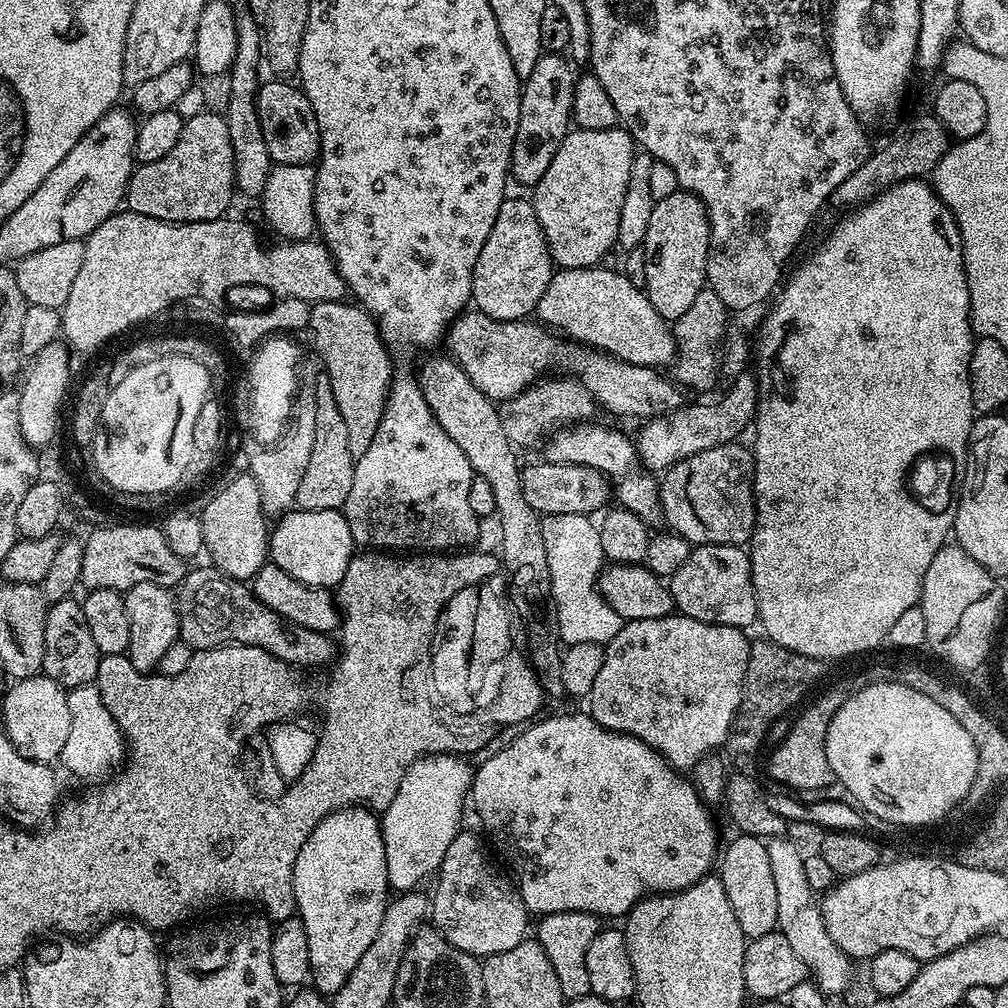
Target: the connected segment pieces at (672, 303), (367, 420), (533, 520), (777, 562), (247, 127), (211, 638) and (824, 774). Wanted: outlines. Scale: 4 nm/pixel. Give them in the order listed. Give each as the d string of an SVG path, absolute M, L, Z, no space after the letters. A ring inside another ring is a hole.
M681 190L670 194L670 198L656 201L642 245L646 262L643 291L667 322L682 318L682 314L690 310L694 298L706 287L709 242L708 211L694 193Z
M327 300L311 305L307 331L312 332L312 344L320 351L318 360L323 375L330 382L330 390L334 390L334 402L338 402L338 410L346 422L350 454L355 461L362 458L370 442L374 442L378 422L382 422L384 403L388 401L388 386L394 369L376 321L359 303L348 303L344 300Z
M436 356L421 366L418 371L420 389L438 426L442 426L448 437L462 449L462 454L470 458L473 473L479 479L490 482L496 503L495 515L500 516L499 551L502 553L503 567L506 572L508 568L512 575L517 604L525 607L523 613L527 617L535 617L538 611L532 604L549 599L547 552L540 524L542 516L526 502L520 481L522 464L516 461L517 449L506 438L506 430L502 430L499 407L486 398L486 394L482 394L474 382L470 382L455 360L444 356Z
M919 178L898 181L891 188L877 193L872 200L866 201L860 207L853 207L843 214L845 216L833 226L832 233L805 258L804 264L798 265L793 270L792 277L790 277L790 272L787 279L783 281L778 295L771 301L771 304L773 303L772 309L769 310L768 317L765 318L764 325L760 328L760 337L754 340L754 358L756 362L757 360L759 362L757 368L754 368L754 375L759 381L759 400L754 419L756 441L750 444L750 451L754 462L754 482L752 485L756 499L756 525L752 531L752 539L746 545L746 551L752 571L752 585L756 591L758 620L761 625L764 623L763 635L778 646L786 646L786 650L794 650L794 654L818 658L825 662L840 660L843 656L856 656L859 652L868 652L871 648L878 647L880 643L883 645L888 639L890 626L894 626L894 622L903 612L919 605L920 591L924 585L926 570L930 566L930 562L934 562L934 554L938 554L938 550L945 547L952 532L952 523L956 520L956 504L960 501L960 486L964 483L964 465L968 463L968 439L974 419L970 374L968 373L968 363L972 357L974 343L972 311L970 310L968 279L964 269L964 247L960 245L960 231L956 225L956 219L952 217L951 210L944 205L942 198L936 193L931 183ZM935 452L940 452L940 465L937 468L927 468L923 464L923 460L927 456L934 455Z
M236 12L238 46L234 50L234 62L226 73L228 80L228 105L222 108L226 126L230 130L230 146L234 146L235 187L248 196L259 197L263 193L268 175L274 167L270 150L266 150L266 138L262 138L262 126L258 122L256 93L260 90L260 64L262 68L262 24L248 12Z
M215 566L208 568L196 568L187 573L178 585L178 603L176 609L180 615L180 638L179 643L189 644L189 649L199 650L202 648L220 648L223 644L245 644L246 646L258 646L287 664L297 669L320 668L331 665L338 655L338 644L329 633L306 630L306 626L292 624L283 620L278 613L270 610L252 593L251 587L243 580L236 580L227 576Z
M840 688L840 692L832 692L832 696L820 692L815 697L816 701L793 722L792 729L781 738L780 745L769 756L767 753L768 776L776 786L801 794L800 792L816 792L819 788L826 787L828 783L833 783L830 762L826 762L826 730L834 714L849 696L851 693L848 688Z

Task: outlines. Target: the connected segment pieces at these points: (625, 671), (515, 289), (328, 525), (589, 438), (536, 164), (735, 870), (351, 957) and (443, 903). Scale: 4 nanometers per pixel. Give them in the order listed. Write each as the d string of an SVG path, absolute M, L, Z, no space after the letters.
M673 614L662 618L629 620L606 644L602 670L594 678L590 714L603 728L625 732L646 742L677 770L690 770L702 757L723 749L736 711L744 697L750 640L741 629L698 622L698 618Z
M505 198L498 210L498 218L494 218L494 227L486 238L486 246L482 246L482 254L478 254L478 262L474 262L471 303L475 311L495 320L523 320L531 317L536 311L539 299L549 286L553 273L552 256L548 253L548 243L542 234L542 226L538 222L538 214L531 199Z
M289 510L275 521L268 538L271 563L278 565L298 582L335 589L342 582L354 555L350 526L340 510Z
M588 422L583 426L564 426L559 430L551 433L547 437L548 444L547 459L554 463L572 463L584 464L586 467L593 467L602 475L606 476L609 481L614 482L614 496L618 501L619 507L628 508L634 514L638 514L638 518L642 518L645 524L655 525L655 520L661 519L660 511L660 480L657 479L651 471L647 471L637 456L636 445L631 439L629 441L616 428L607 428L604 424L596 424L597 422Z
M545 51L538 58L534 70L530 70L530 74L523 81L520 89L518 130L510 158L510 176L515 183L517 180L518 183L528 186L537 184L550 167L554 154L558 154L562 138L569 134L574 90L578 79L577 73L572 73L571 67L573 65L567 55Z
M736 834L725 848L723 845L718 875L745 938L754 941L762 938L762 934L777 931L778 894L774 887L774 873L770 870L768 846L761 837Z
M353 806L340 808L336 812L330 813L326 818L322 818L322 822L318 822L318 826L314 826L310 838L306 838L306 842L302 842L302 850L298 850L298 862L294 862L292 896L296 900L296 912L300 921L306 926L306 939L310 949L310 966L312 967L310 973L311 987L321 994L334 994L343 986L346 978L350 978L350 970L354 970L354 966L358 966L358 962L362 959L362 954L366 954L370 942L374 942L374 938L378 934L378 926L382 926L384 912L388 909L390 889L388 875L386 874L386 846L382 838L382 824L377 813L373 812L371 808Z
M462 830L450 842L450 850L446 850L446 858L442 858L440 871L435 877L436 893L430 896L430 920L436 931L446 938L458 950L477 958L487 958L494 954L502 954L502 950L514 950L530 932L528 919L530 913L520 897L517 885L508 880L492 865L488 852L484 849L485 841L468 830Z

